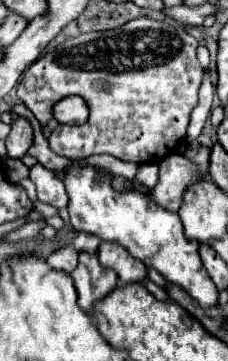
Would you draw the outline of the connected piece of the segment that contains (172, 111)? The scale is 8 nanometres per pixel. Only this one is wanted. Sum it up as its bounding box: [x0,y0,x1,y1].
[17,17,203,163]

